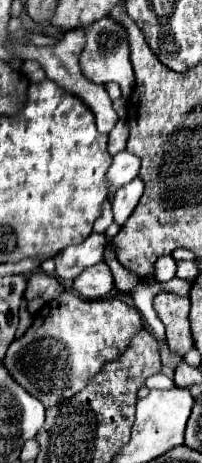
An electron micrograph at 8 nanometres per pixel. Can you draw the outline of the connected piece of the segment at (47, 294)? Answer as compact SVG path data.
M41 271L27 275L27 289L25 289L27 301L31 301L35 297L41 297L43 301L53 301L61 293L63 293L63 285L55 277L49 277Z

